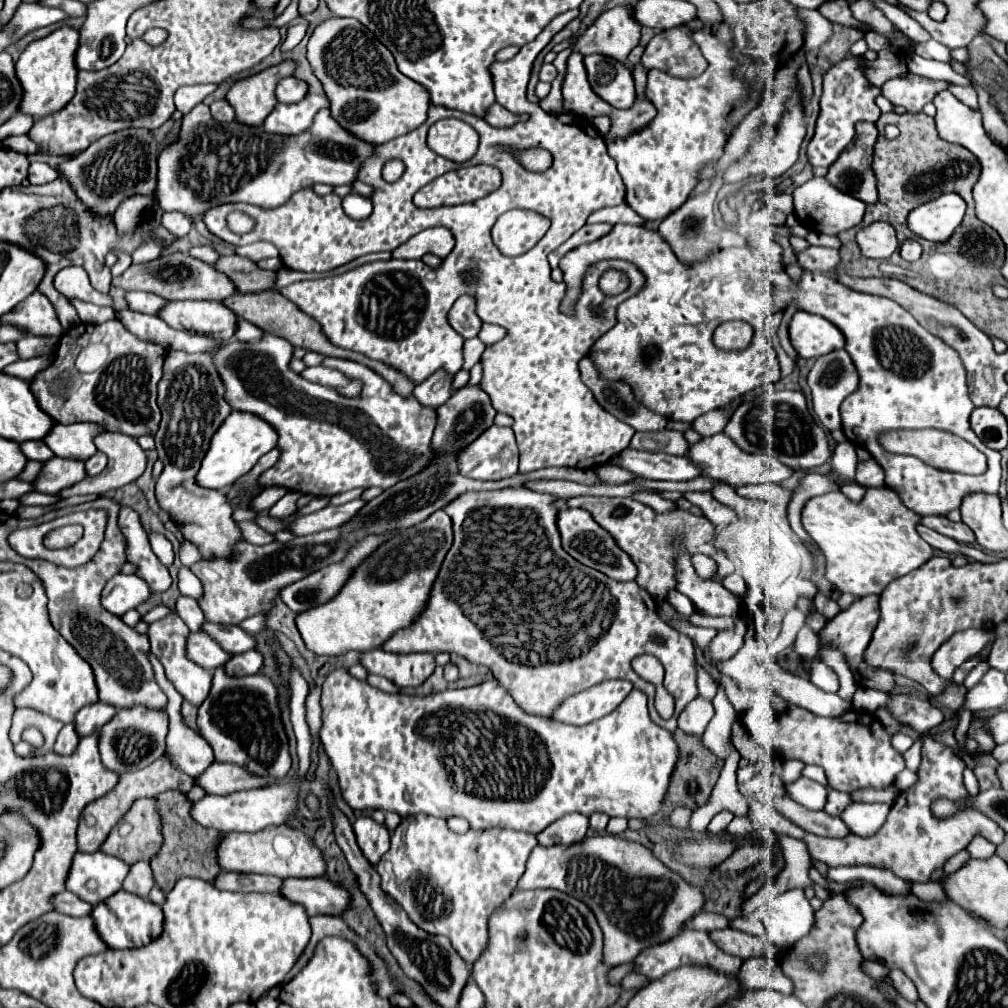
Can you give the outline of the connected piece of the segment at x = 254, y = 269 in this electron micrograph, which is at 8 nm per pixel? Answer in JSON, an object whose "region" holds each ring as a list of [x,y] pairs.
{"region":[[[222,256],[214,268],[218,272],[224,272],[234,284],[236,292],[262,292],[270,290],[274,286],[274,272],[258,268],[252,260],[246,260],[242,256]]]}

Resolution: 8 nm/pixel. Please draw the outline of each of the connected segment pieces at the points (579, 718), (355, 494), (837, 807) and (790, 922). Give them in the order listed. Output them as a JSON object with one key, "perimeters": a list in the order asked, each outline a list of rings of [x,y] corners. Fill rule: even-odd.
{"perimeters":[[[[608,680],[600,682],[576,696],[564,700],[564,704],[554,712],[554,720],[582,726],[590,724],[606,714],[610,714],[632,690],[628,680]]],[[[357,488],[357,489],[353,489],[353,490],[335,495],[331,498],[330,504],[334,505],[334,506],[339,506],[339,505],[345,504],[356,498],[359,498],[362,495],[363,491],[364,491],[364,489]]],[[[828,790],[828,804],[824,806],[824,810],[832,816],[840,816],[848,806],[852,804],[850,794],[842,794],[836,790]]],[[[788,890],[775,898],[775,924],[768,928],[768,940],[778,948],[790,948],[810,932],[812,922],[814,910],[804,890]]]]}

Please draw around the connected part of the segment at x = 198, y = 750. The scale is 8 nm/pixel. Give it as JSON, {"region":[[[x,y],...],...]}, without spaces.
{"region":[[[148,652],[148,658],[150,658],[150,664],[152,664],[152,668],[154,668],[154,674],[156,674],[156,680],[158,680],[158,686],[164,690],[164,694],[168,696],[168,706],[166,706],[166,714],[168,714],[168,718],[170,718],[170,732],[168,732],[168,748],[166,748],[166,756],[168,756],[168,760],[170,760],[170,764],[174,766],[174,768],[180,768],[182,772],[186,772],[188,776],[192,776],[192,778],[196,778],[202,770],[206,770],[212,762],[214,762],[214,752],[212,752],[212,748],[210,748],[210,744],[200,736],[200,734],[196,734],[194,730],[190,730],[184,722],[182,722],[182,714],[180,714],[180,708],[182,708],[182,702],[184,702],[184,698],[176,692],[176,688],[166,680],[166,674],[164,674],[164,668],[162,668],[162,664],[160,664],[160,660],[152,654],[152,652]]]}

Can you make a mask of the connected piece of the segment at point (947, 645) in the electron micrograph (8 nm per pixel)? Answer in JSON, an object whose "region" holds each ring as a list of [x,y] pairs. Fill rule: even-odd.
{"region":[[[964,630],[952,634],[950,640],[944,642],[932,656],[934,672],[940,678],[952,678],[954,670],[966,660],[974,658],[988,640],[994,640],[994,632],[990,630]]]}

